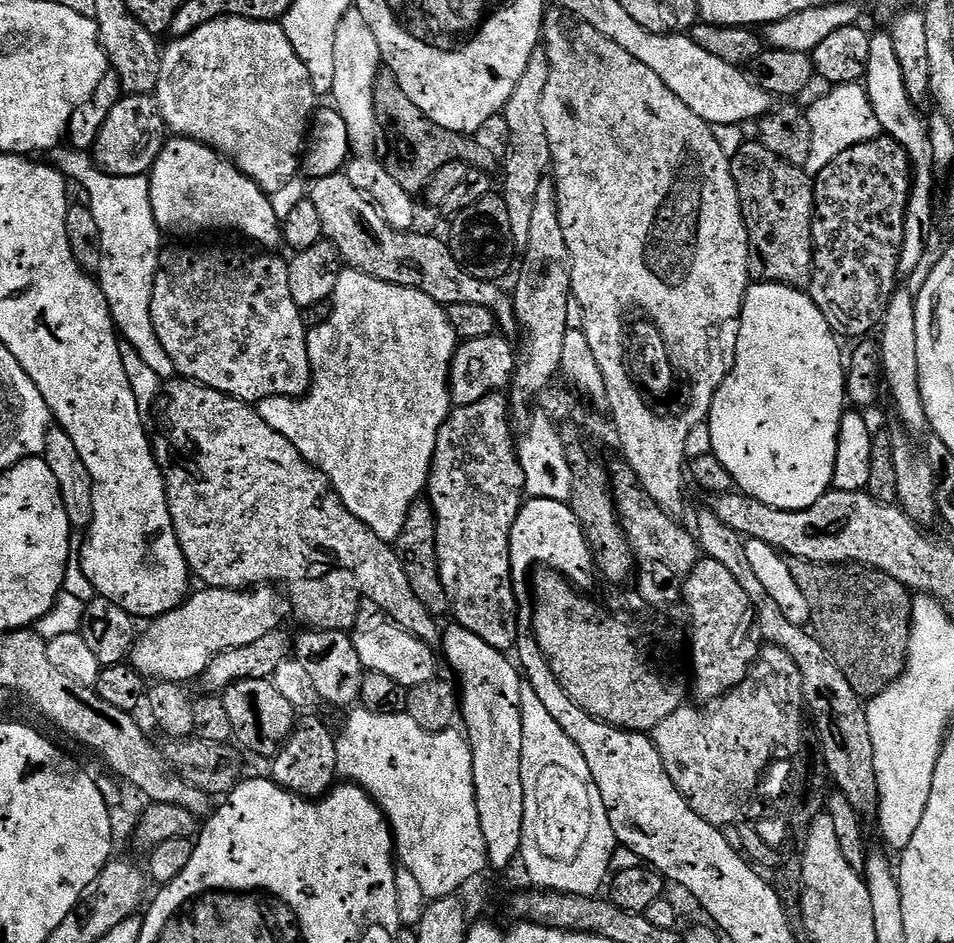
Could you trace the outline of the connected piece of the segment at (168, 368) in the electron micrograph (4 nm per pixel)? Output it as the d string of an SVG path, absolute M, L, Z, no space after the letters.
M67 146L52 148L46 154L46 160L62 175L73 176L89 196L87 199L94 222L98 222L98 230L102 234L98 283L121 341L133 348L138 358L142 358L142 362L146 362L146 366L150 366L161 381L173 379L177 375L176 367L174 362L170 362L170 354L162 350L162 342L158 342L150 318L150 298L162 251L162 230L154 218L148 176L111 176L96 167L87 151L73 150Z

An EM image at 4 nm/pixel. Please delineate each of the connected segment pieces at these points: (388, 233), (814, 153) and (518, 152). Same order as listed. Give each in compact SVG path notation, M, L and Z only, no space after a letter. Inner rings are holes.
M337 174L311 181L310 199L314 202L319 217L322 218L322 230L327 243L336 247L341 261L349 269L376 276L382 282L390 282L407 288L420 288L422 294L430 294L430 298L434 298L434 302L445 306L458 302L474 302L474 306L486 306L495 314L497 325L505 333L512 334L512 331L517 331L516 307L512 305L511 295L507 291L504 293L500 289L499 283L474 278L474 274L470 274L457 262L451 248L443 239L439 240L436 236L423 236L420 230L398 232L392 229L384 221L380 209L372 203L364 192L355 189L350 178L346 175Z
M863 83L835 85L821 100L814 101L807 113L810 118L812 145L810 158L804 163L803 169L813 178L826 166L830 166L830 162L834 162L838 154L850 150L850 146L855 144L877 139L882 132L868 97L868 89Z
M538 47L530 54L530 62L518 86L514 86L514 94L510 94L510 102L506 102L502 113L504 128L508 131L508 149L502 152L502 168L504 164L504 189L502 195L506 202L506 214L510 214L510 234L517 249L524 249L530 242L530 217L534 214L534 198L538 194L538 186L546 178L552 164L550 138L546 138L546 122L542 118L542 94L546 94L546 82L550 82L550 58L544 47Z

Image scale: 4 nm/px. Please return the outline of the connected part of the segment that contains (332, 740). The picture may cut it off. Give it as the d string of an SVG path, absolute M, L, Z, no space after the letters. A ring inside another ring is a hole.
M304 714L297 719L296 727L288 736L287 742L282 745L271 761L272 772L270 778L287 792L305 798L319 798L325 792L332 791L338 777L338 750L336 749L336 736L331 732L316 714Z

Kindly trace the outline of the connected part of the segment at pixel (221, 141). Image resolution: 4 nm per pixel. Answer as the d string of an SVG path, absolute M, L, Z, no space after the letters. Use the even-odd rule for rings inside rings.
M220 16L171 42L169 48L167 45L163 49L154 93L165 129L173 137L197 140L213 148L266 193L282 190L286 182L297 179L318 97L306 66L302 66L302 58L294 54L294 46L286 38L283 23Z

